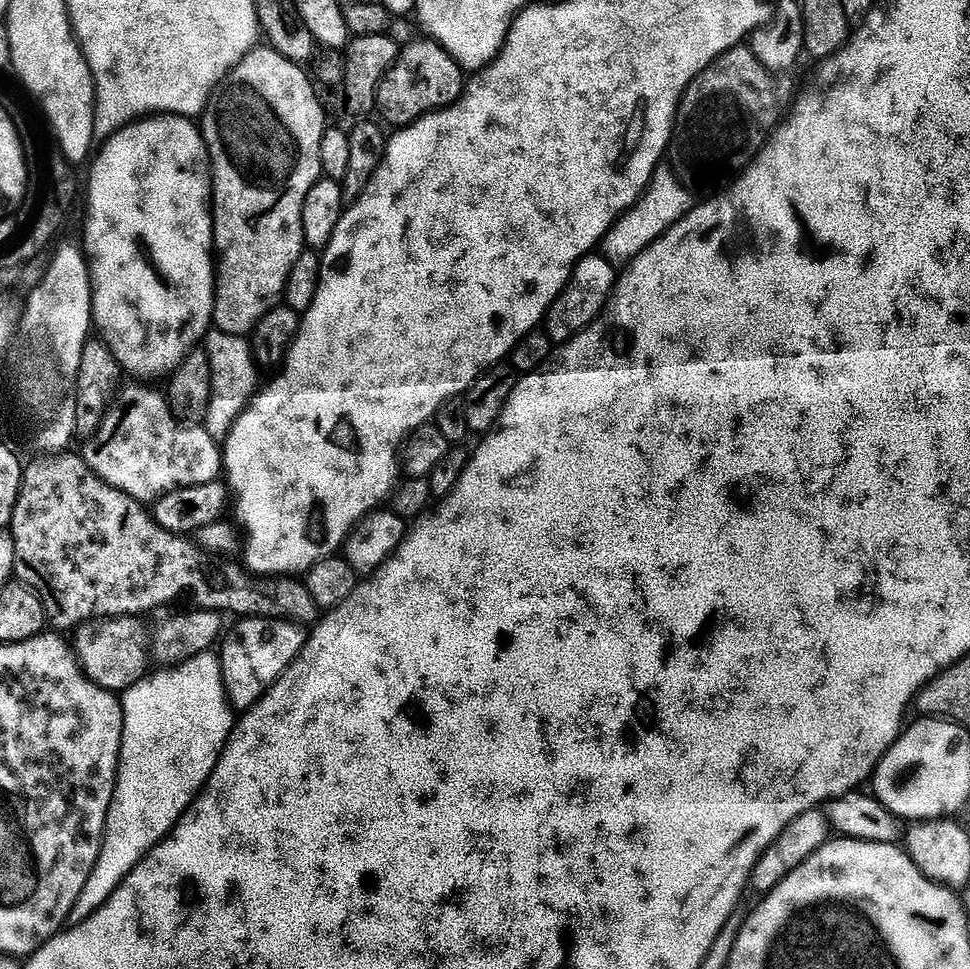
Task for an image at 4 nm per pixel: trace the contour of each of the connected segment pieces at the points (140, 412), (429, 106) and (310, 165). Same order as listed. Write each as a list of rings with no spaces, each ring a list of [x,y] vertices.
[[[128,388],[122,392],[118,400],[124,405],[108,437],[83,445],[84,461],[94,475],[141,502],[154,502],[167,492],[200,487],[221,479],[222,448],[203,428],[203,423],[180,419],[163,391]]]
[[[423,39],[416,40],[413,44],[405,43],[401,47],[400,57],[382,78],[380,89],[376,92],[375,107],[380,108],[379,119],[385,125],[393,124],[391,127],[396,130],[407,128],[429,112],[449,108],[464,92],[466,73],[460,63],[435,40]]]
[[[257,46],[212,89],[202,113],[212,178],[212,239],[218,253],[212,318],[219,331],[231,336],[247,337],[262,317],[281,303],[290,270],[306,250],[302,206],[306,194],[324,176],[322,134],[326,121],[320,105],[321,93],[313,77],[304,72],[307,71],[301,65],[282,58],[272,47]]]

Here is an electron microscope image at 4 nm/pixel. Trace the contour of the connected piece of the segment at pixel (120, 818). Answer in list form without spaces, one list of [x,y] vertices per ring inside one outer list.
[[[212,650],[199,652],[168,667],[165,672],[145,675],[123,693],[124,733],[116,789],[100,857],[72,907],[73,925],[90,919],[137,864],[171,833],[212,777],[228,744],[234,709],[224,693],[219,655]]]

